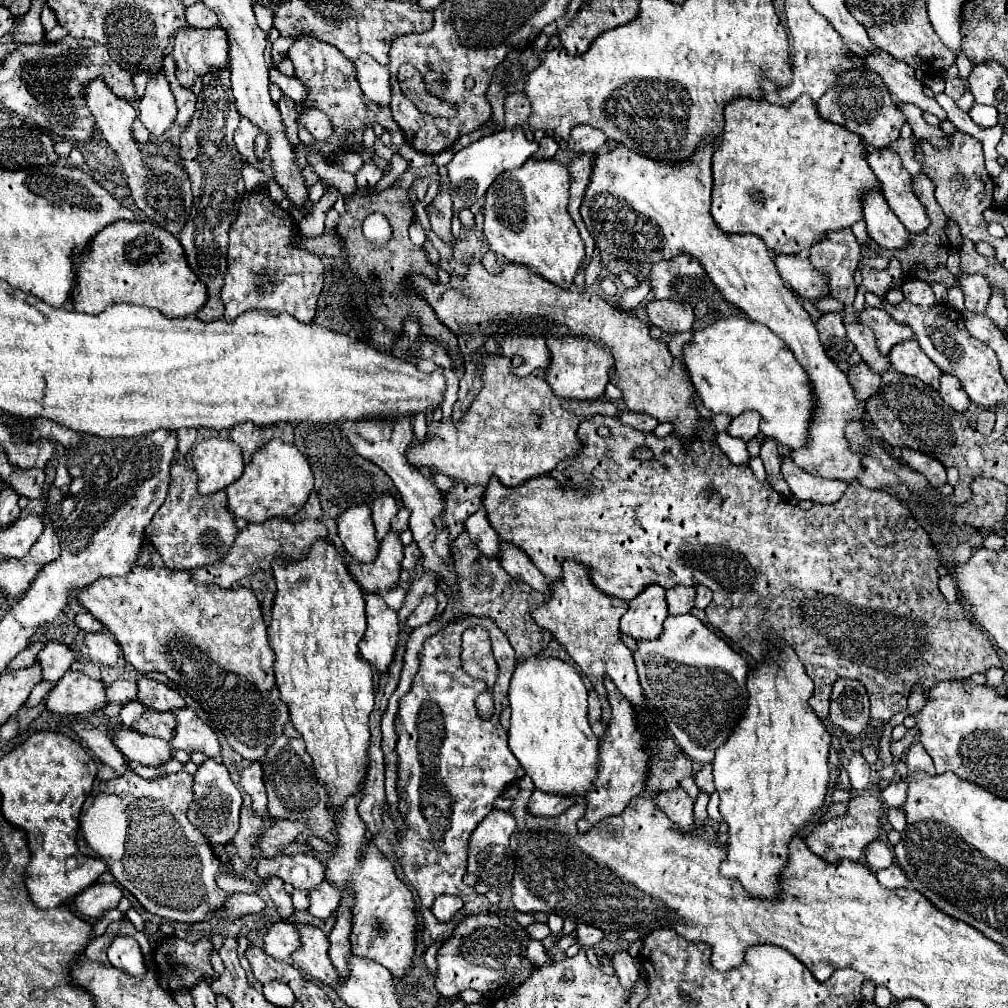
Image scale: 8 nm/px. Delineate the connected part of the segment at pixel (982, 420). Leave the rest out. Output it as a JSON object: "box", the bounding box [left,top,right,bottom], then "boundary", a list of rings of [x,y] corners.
{"box":[976,409,994,433],"boundary":[[[980,409],[976,429],[978,429],[980,433],[990,433],[992,427],[994,427],[994,417],[990,415],[990,409]]]}

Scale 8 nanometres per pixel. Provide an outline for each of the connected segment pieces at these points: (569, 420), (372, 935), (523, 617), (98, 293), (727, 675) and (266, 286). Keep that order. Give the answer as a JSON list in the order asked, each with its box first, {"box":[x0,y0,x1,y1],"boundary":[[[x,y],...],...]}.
[{"box":[410,355,610,487],"boundary":[[[486,355],[484,365],[486,367],[482,373],[482,391],[470,405],[468,413],[458,423],[432,421],[428,425],[426,441],[410,449],[410,459],[418,469],[424,469],[426,473],[432,473],[432,469],[438,469],[452,479],[460,479],[476,485],[486,485],[492,475],[496,475],[506,487],[522,485],[532,477],[550,475],[560,461],[576,457],[582,447],[580,437],[576,435],[578,425],[584,419],[590,419],[590,413],[594,413],[594,405],[610,403],[604,399],[580,401],[580,403],[560,399],[554,395],[554,391],[546,383],[546,369],[534,369],[530,375],[518,377],[512,373],[512,369],[516,367],[514,359],[508,359],[504,355]]]},{"box":[326,795,416,977],"boundary":[[[350,795],[342,807],[332,807],[332,815],[338,823],[338,843],[330,851],[326,865],[326,881],[336,885],[340,891],[350,891],[356,899],[352,907],[352,953],[370,957],[384,965],[394,977],[404,977],[414,957],[414,933],[416,915],[414,899],[408,887],[396,877],[392,863],[376,849],[368,839],[364,821],[358,815],[358,803]]]},{"box":[382,531,550,801],"boundary":[[[464,531],[458,539],[452,541],[452,553],[454,553],[454,567],[456,567],[456,575],[458,575],[458,587],[460,587],[460,597],[456,601],[448,601],[446,609],[438,615],[436,621],[430,621],[426,627],[418,627],[412,631],[408,643],[406,643],[406,655],[404,655],[404,665],[402,665],[402,673],[400,673],[400,681],[396,691],[392,693],[388,707],[382,715],[382,751],[384,751],[384,761],[386,761],[386,799],[392,801],[392,797],[396,797],[396,733],[394,733],[394,717],[398,713],[398,701],[400,697],[404,697],[404,693],[410,689],[410,683],[418,671],[418,653],[422,651],[422,643],[434,635],[436,631],[440,631],[442,627],[446,627],[452,619],[460,617],[460,615],[476,615],[476,617],[490,617],[502,631],[504,635],[510,639],[510,645],[516,651],[516,659],[518,661],[526,661],[530,657],[540,655],[550,641],[550,633],[542,627],[536,625],[536,621],[530,615],[530,609],[540,607],[546,603],[546,597],[538,591],[532,591],[532,587],[528,587],[526,583],[512,579],[502,567],[498,559],[488,559],[484,555],[480,555],[480,551],[476,551],[476,547],[470,543],[468,533]]]},{"box":[72,219,208,317],"boundary":[[[120,219],[102,229],[96,235],[96,239],[90,241],[90,249],[78,257],[78,285],[72,297],[72,305],[76,311],[100,313],[112,303],[132,303],[160,309],[168,317],[188,317],[196,315],[206,301],[208,289],[202,281],[198,281],[194,271],[188,267],[180,241],[174,235],[168,235],[164,227],[156,227],[156,223]]]},{"box":[634,613,750,763],"boundary":[[[690,613],[676,617],[670,615],[664,621],[664,633],[656,641],[638,641],[634,661],[648,705],[654,707],[658,715],[664,719],[678,747],[698,763],[712,763],[714,751],[728,741],[738,719],[746,709],[748,703],[746,679],[750,675],[748,661]]]},{"box":[220,189,324,323],"boundary":[[[268,189],[244,193],[236,223],[230,227],[228,267],[220,293],[226,305],[224,321],[234,321],[250,309],[286,311],[302,323],[314,319],[316,301],[324,285],[324,263],[316,253],[300,249],[300,241],[304,241],[300,229],[290,215],[270,199]]]}]

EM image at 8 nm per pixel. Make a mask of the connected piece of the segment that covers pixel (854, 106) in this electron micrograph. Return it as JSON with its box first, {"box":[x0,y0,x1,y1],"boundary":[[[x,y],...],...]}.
{"box":[818,69,906,149],"boundary":[[[870,69],[848,71],[836,87],[832,87],[828,93],[822,95],[822,99],[818,101],[818,113],[822,119],[842,125],[848,131],[860,135],[866,145],[872,145],[876,149],[892,145],[898,139],[900,127],[906,121],[904,115],[892,103],[890,93],[884,87],[882,79]]]}

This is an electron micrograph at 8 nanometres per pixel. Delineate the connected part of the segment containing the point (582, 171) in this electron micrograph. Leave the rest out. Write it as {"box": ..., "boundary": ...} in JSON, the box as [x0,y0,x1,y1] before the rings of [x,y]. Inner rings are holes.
{"box":[568,153,594,286],"boundary":[[[580,153],[578,157],[572,159],[572,163],[568,165],[568,171],[570,171],[570,179],[572,179],[572,185],[570,185],[570,203],[568,203],[568,213],[572,215],[584,243],[586,243],[586,253],[588,257],[584,260],[583,267],[574,278],[574,283],[577,286],[585,285],[585,271],[588,267],[588,263],[592,261],[592,255],[594,255],[594,239],[590,237],[590,233],[586,231],[584,227],[584,221],[580,219],[580,203],[582,203],[582,197],[584,197],[584,189],[588,185],[588,179],[590,179],[590,171],[592,171],[592,159],[594,159],[594,153]]]}

